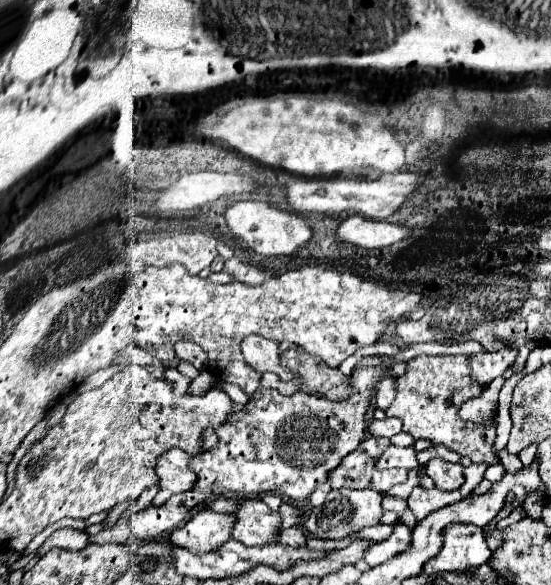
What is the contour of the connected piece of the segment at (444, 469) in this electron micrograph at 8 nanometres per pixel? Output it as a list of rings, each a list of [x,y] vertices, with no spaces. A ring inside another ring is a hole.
[[[433,458],[425,464],[425,474],[435,480],[439,490],[457,490],[465,482],[463,464],[451,464],[441,458]]]

